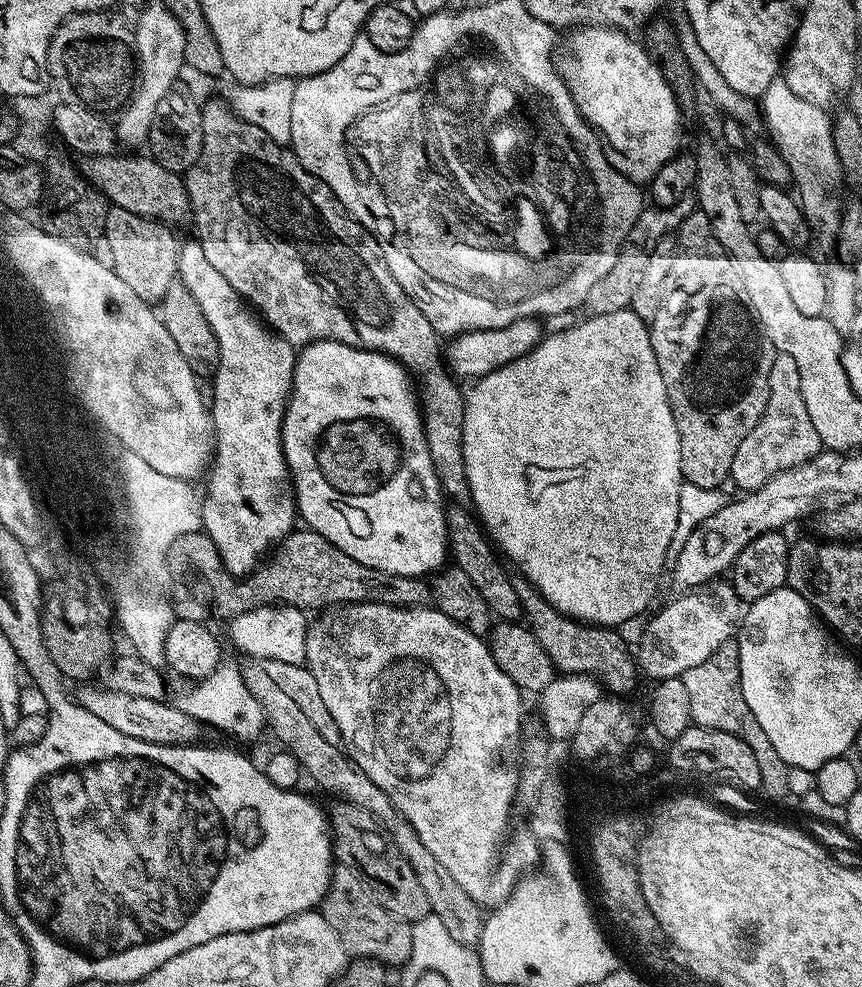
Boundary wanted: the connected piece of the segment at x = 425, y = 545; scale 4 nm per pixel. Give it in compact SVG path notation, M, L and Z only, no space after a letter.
M315 340L312 344L303 345L299 349L296 358L296 369L294 370L294 378L292 379L292 395L288 398L288 409L284 411L284 421L282 422L282 446L284 447L284 457L288 463L288 475L292 477L292 486L296 494L296 511L299 519L304 520L311 531L322 534L322 538L326 538L330 542L334 542L334 546L338 546L346 554L350 554L350 558L354 558L354 562L362 562L362 566L372 566L374 570L386 570L388 574L395 572L403 572L405 574L435 574L445 567L446 561L449 559L448 550L448 527L446 526L446 497L443 490L440 489L438 482L438 474L434 470L434 462L430 458L430 446L428 439L424 433L424 417L422 409L418 403L417 393L414 391L414 380L404 365L393 360L390 356L383 356L381 352L368 352L364 348L355 348L349 344L342 342L334 342L333 340Z

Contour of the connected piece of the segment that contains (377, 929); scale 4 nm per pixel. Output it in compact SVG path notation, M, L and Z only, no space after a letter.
M340 866L333 871L332 881L324 896L322 915L330 926L334 926L334 934L338 934L338 942L342 942L349 957L377 960L385 966L403 966L410 958L412 924L386 911L374 894L372 881L358 870Z

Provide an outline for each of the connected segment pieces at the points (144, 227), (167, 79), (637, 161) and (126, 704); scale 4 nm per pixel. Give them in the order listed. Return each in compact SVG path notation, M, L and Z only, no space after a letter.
M109 207L105 218L103 239L108 240L108 248L112 251L110 265L113 271L138 294L147 304L156 306L163 300L166 290L177 283L176 254L178 239L171 227L161 224L159 220L151 220L138 214L130 214L130 210Z
M162 2L156 4L148 4L140 12L136 24L134 20L134 31L136 33L136 59L138 61L138 83L136 91L132 93L131 100L124 105L119 113L120 121L115 121L114 131L117 141L121 145L124 144L140 144L143 145L147 141L150 134L150 122L154 122L154 110L158 106L158 102L162 102L162 98L166 98L166 94L173 91L177 87L180 78L180 69L185 67L184 63L184 47L186 46L186 38L182 26L178 22L178 18L174 18L174 14Z
M580 26L568 40L568 57L559 61L558 67L564 77L565 86L572 95L577 110L595 128L603 141L608 160L626 178L637 182L648 182L670 157L677 155L680 144L680 120L682 113L676 104L662 70L648 56L639 39L631 40L627 31L603 26Z
M84 686L78 695L78 703L86 710L90 710L90 714L94 714L94 718L102 718L102 722L106 722L106 726L114 726L114 730L118 730L122 734L126 734L130 738L138 738L142 742L150 742L151 744L170 744L173 746L192 746L197 743L196 740L202 731L200 721L196 720L190 714L186 714L175 703L168 704L164 700L151 700L150 698L138 698L134 694L122 694L121 692L111 692L110 689L103 686L97 688L88 688L92 686Z

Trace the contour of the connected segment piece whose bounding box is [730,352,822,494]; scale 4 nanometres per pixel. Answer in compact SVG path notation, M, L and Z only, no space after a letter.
M777 352L774 366L770 370L770 398L766 402L766 410L758 426L754 426L754 430L750 430L746 438L742 438L738 454L734 454L731 483L736 483L741 488L741 493L753 492L767 480L774 478L774 474L804 464L821 448L818 430L814 430L814 422L810 422L810 414L806 414L806 402L802 402L798 365L794 358L790 358L790 354Z

